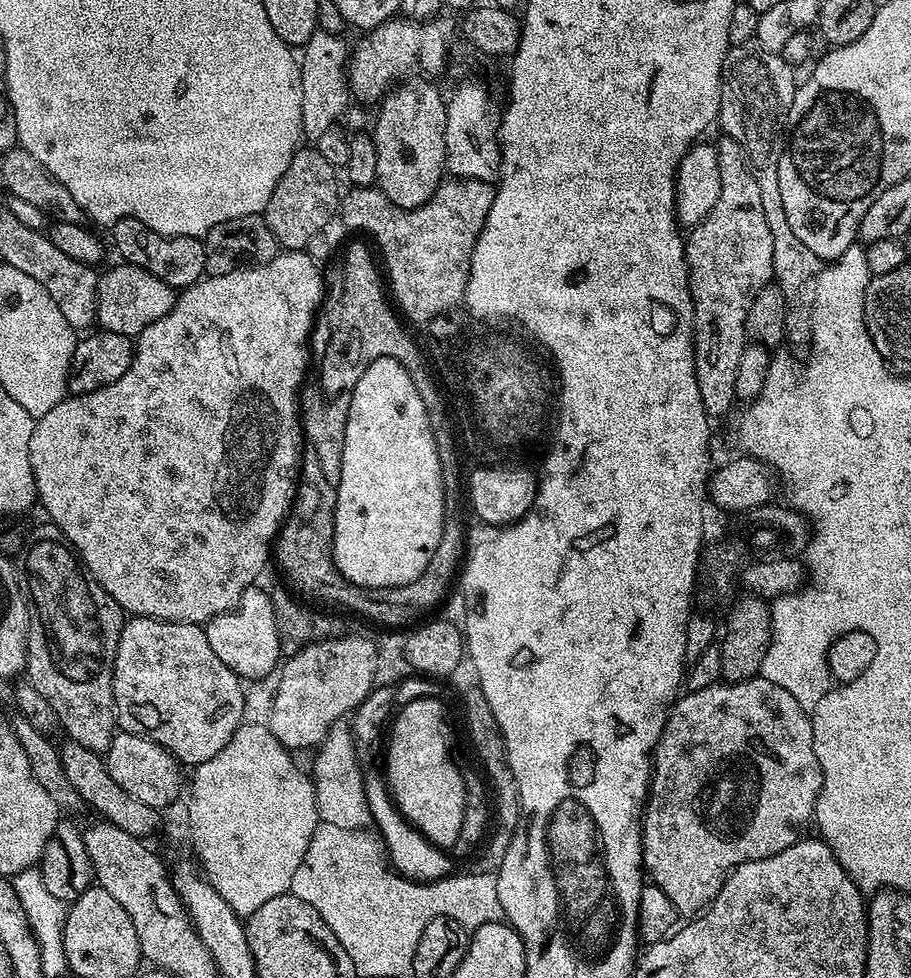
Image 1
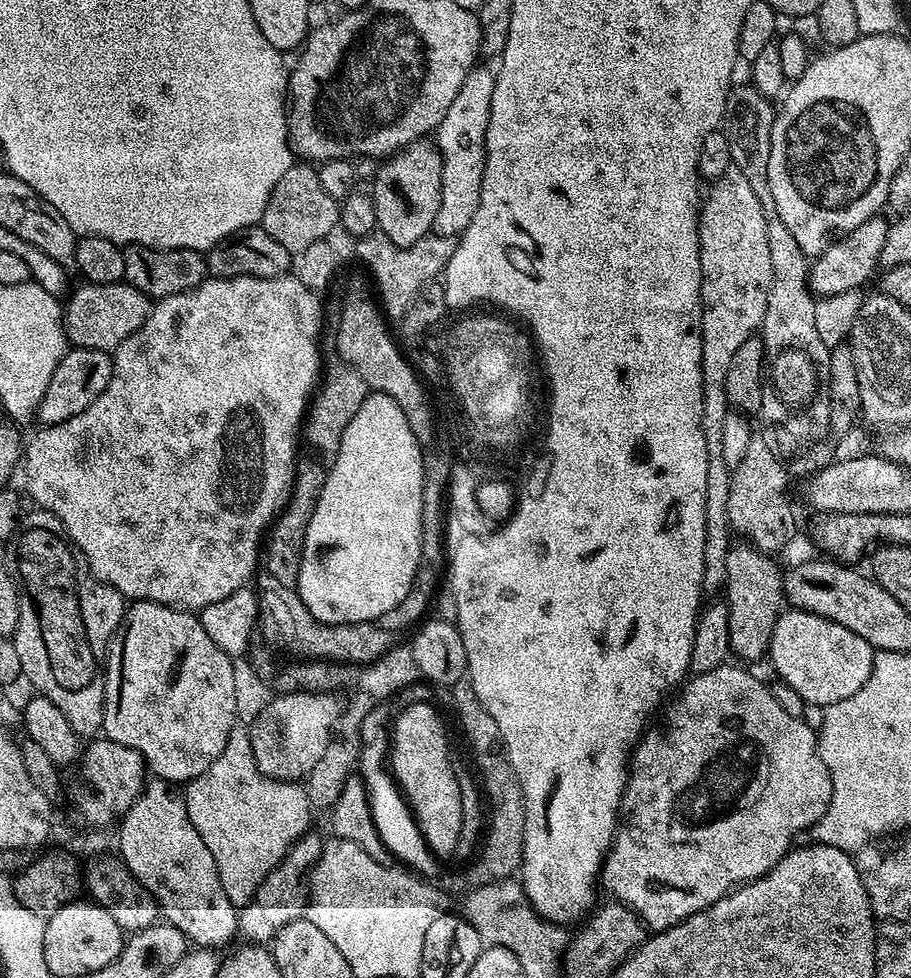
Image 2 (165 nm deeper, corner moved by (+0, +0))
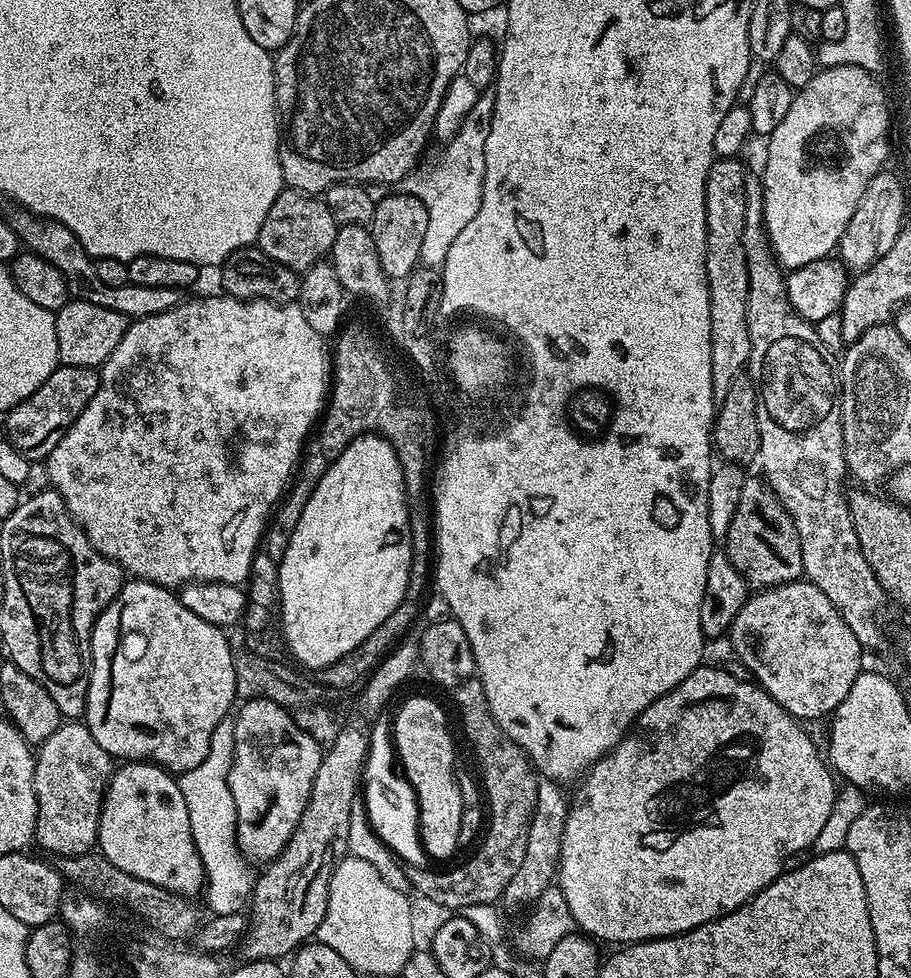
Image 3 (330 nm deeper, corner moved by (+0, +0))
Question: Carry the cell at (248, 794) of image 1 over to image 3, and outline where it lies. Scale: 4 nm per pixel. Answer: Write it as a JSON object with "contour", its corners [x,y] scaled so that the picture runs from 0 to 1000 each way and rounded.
{"contour":[[[254,731],[246,732],[244,738],[235,742],[235,751],[231,754],[231,767],[226,775],[222,775],[222,779],[217,779],[217,783],[213,783],[211,787],[204,787],[194,794],[196,808],[204,819],[204,832],[209,832],[209,853],[213,853],[213,865],[217,869],[217,877],[224,887],[222,916],[223,919],[228,919],[227,931],[238,937],[268,933],[273,927],[279,907],[279,892],[272,889],[276,888],[273,880],[268,878],[259,860],[259,825],[250,803],[250,792],[257,771],[258,741],[258,735]]]}

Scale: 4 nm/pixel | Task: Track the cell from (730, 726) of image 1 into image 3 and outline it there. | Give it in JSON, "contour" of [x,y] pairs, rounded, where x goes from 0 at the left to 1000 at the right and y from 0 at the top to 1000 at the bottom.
{"contour":[[[763,683],[740,706],[727,710],[717,720],[709,722],[689,752],[641,790],[636,803],[638,806],[633,808],[632,815],[626,818],[621,845],[615,858],[615,871],[621,871],[621,883],[615,883],[613,889],[614,908],[629,936],[631,948],[640,956],[654,963],[668,961],[675,967],[693,967],[709,961],[748,957],[750,953],[779,945],[799,933],[813,928],[842,904],[854,899],[866,882],[864,879],[877,871],[886,872],[902,845],[907,845],[907,836],[911,836],[920,809],[914,786],[907,780],[901,766],[899,769],[895,759],[883,749],[884,741],[850,718],[850,714],[845,714],[838,703],[817,695],[790,683]]]}

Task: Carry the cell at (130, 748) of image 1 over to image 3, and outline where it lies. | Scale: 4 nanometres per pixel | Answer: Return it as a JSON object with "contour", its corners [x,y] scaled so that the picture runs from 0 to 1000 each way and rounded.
{"contour":[[[91,738],[67,739],[55,755],[50,755],[38,766],[40,782],[37,783],[37,812],[40,813],[40,853],[38,862],[45,863],[58,876],[83,875],[100,872],[106,866],[110,829],[114,823],[114,811],[119,799],[125,788],[124,774],[119,772],[108,759],[103,759],[103,751],[99,751],[97,741]]]}

